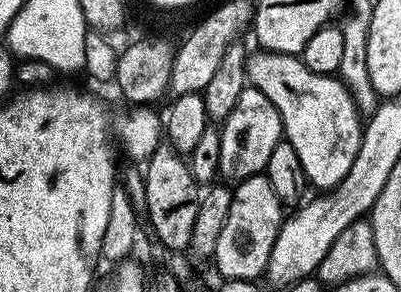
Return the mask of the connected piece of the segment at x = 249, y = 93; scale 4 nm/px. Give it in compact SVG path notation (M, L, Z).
M247 85L237 103L226 119L221 123L220 130L220 157L218 174L220 176L238 181L248 179L250 175L266 172L267 162L273 149L284 138L283 122L278 109L256 87Z

